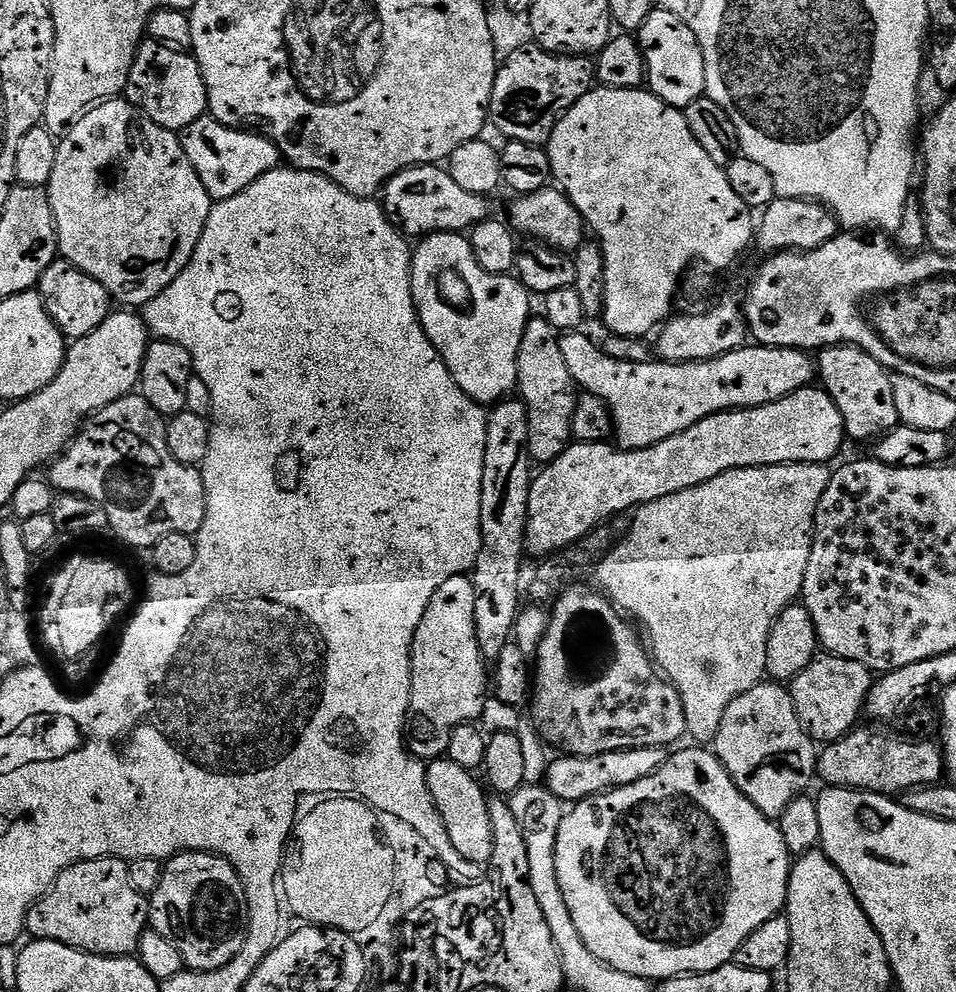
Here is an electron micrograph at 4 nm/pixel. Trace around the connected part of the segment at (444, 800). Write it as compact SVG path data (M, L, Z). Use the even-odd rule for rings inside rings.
M449 758L433 760L427 765L428 785L434 798L434 806L450 834L450 842L466 862L487 865L494 851L494 826L488 809L489 797L484 796L486 788L473 773Z

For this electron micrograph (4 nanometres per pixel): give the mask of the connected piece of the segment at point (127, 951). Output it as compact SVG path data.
M117 856L83 860L70 866L30 910L27 935L32 940L53 940L95 956L132 956L139 949L142 934L150 924L150 900L130 886L128 866L129 861L120 860Z

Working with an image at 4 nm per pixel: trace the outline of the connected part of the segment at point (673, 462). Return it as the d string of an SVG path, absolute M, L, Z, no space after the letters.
M820 386L803 388L783 396L778 402L757 408L733 408L730 412L707 416L702 418L702 422L690 426L690 430L682 430L682 434L674 434L649 448L617 450L608 442L573 442L558 459L551 460L535 473L528 499L526 548L529 553L537 552L540 558L547 558L553 552L561 552L571 544L577 544L583 536L601 527L619 512L631 513L658 498L690 490L718 478L723 472L733 472L739 468L768 468L772 464L827 465L828 460L839 454L843 444L846 444L844 418L834 398L830 398L830 394Z

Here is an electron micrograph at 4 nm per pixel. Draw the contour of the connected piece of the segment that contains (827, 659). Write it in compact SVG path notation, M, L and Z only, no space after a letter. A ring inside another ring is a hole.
M817 655L810 666L803 668L790 681L794 710L813 741L821 745L833 744L861 723L860 712L862 716L873 683L874 673L865 664L841 656Z

